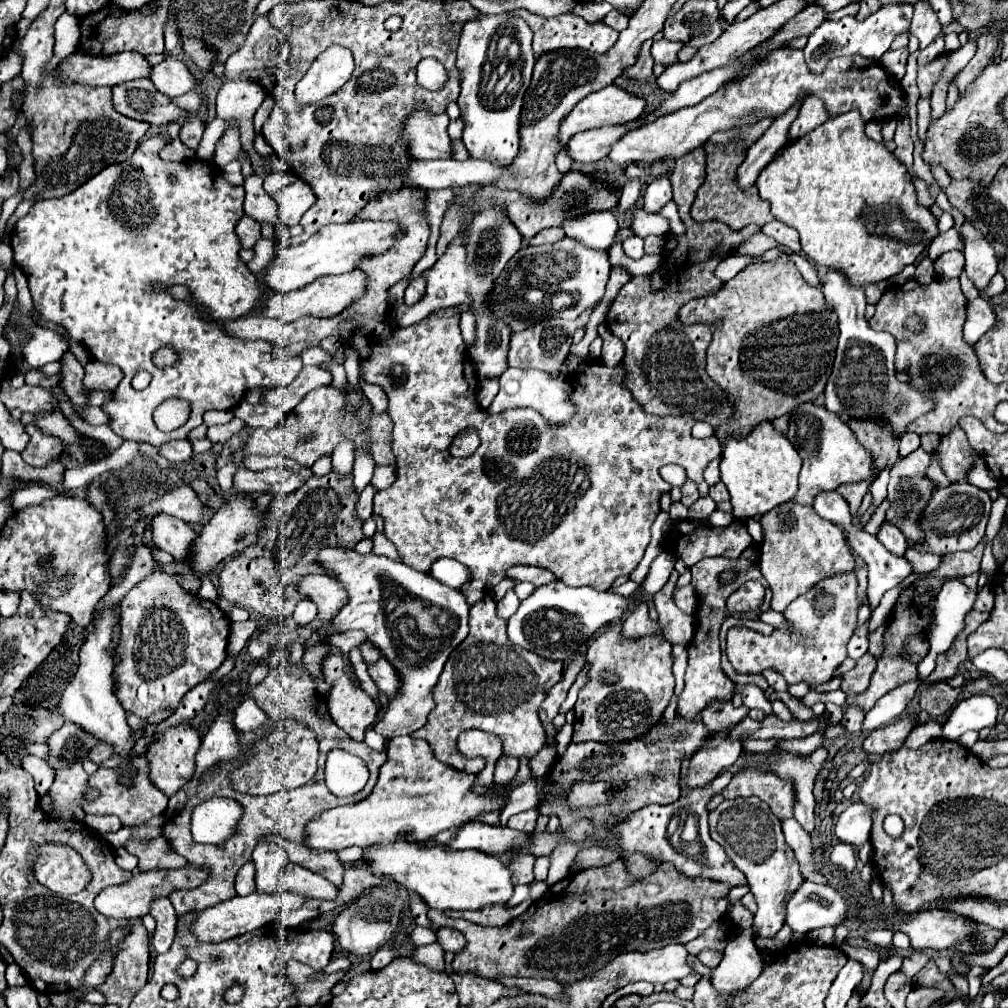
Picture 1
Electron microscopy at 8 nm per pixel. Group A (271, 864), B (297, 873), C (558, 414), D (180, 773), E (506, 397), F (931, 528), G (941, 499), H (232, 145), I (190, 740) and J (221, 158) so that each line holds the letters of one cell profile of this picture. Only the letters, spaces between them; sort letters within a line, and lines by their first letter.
A
B
C E
D I
F G
H J

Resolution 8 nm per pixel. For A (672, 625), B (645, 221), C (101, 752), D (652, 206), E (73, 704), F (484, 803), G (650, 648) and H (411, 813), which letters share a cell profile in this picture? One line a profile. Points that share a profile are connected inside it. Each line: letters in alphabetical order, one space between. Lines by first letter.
A
B
C
D
E
F H
G

